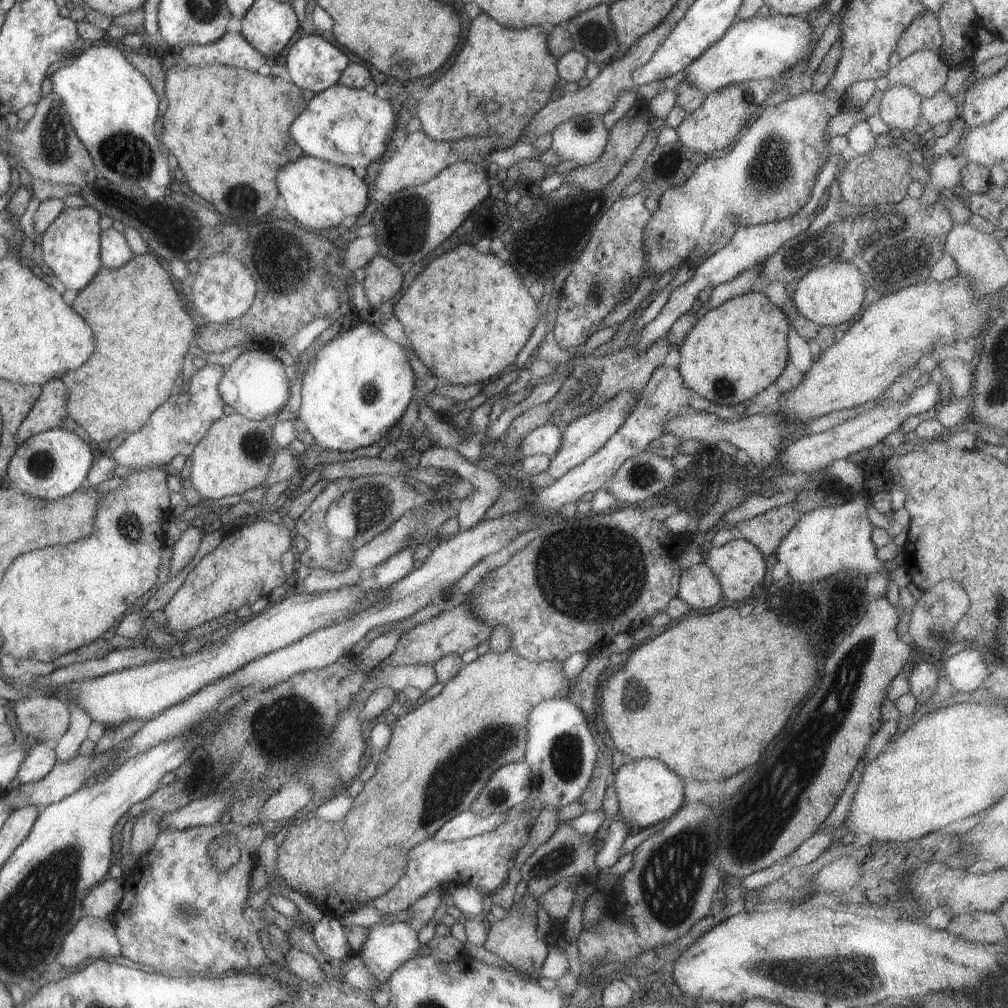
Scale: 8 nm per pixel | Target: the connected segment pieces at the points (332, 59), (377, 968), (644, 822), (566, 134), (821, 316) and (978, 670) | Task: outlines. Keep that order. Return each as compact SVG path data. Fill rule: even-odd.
M310 32L293 42L285 54L287 78L298 86L303 92L312 94L321 92L331 85L335 85L341 72L348 65L347 56L320 35L311 35Z
M407 922L376 923L367 930L365 942L357 953L371 976L386 986L392 970L403 964L419 947L417 934Z
M639 759L622 764L614 774L614 790L618 802L618 816L630 832L654 826L662 820L669 820L685 802L684 779L669 770L660 760Z
M582 114L557 124L550 132L553 154L561 162L577 162L579 167L595 162L608 140L601 119L602 115Z
M831 261L824 266L811 268L794 285L791 300L795 310L817 326L834 327L849 320L861 309L864 278L861 272L845 261Z
M972 645L944 661L941 671L957 692L973 692L988 677L983 656Z

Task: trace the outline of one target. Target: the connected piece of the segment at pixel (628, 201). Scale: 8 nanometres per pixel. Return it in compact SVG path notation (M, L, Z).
M637 193L629 197L619 197L603 212L603 216L599 217L595 230L591 232L587 241L587 246L583 247L580 255L574 260L571 272L565 278L559 292L557 315L552 328L554 340L559 348L567 350L583 344L592 333L591 330L597 328L617 304L624 302L645 276L643 270L647 268L647 258L643 252L643 224L647 224L649 216L651 213L645 208L643 193Z

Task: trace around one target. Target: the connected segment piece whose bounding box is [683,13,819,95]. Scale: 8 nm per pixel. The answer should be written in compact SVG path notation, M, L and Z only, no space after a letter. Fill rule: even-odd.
M777 13L768 17L753 15L735 21L715 44L701 52L699 58L692 60L683 70L684 81L707 95L741 81L774 79L786 70L790 71L798 62L808 60L818 40L819 37L804 16Z

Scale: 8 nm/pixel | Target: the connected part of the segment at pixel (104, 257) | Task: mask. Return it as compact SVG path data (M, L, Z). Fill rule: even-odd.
M109 228L100 232L101 267L117 269L131 260L133 254L127 246L125 236L117 232L115 228Z

